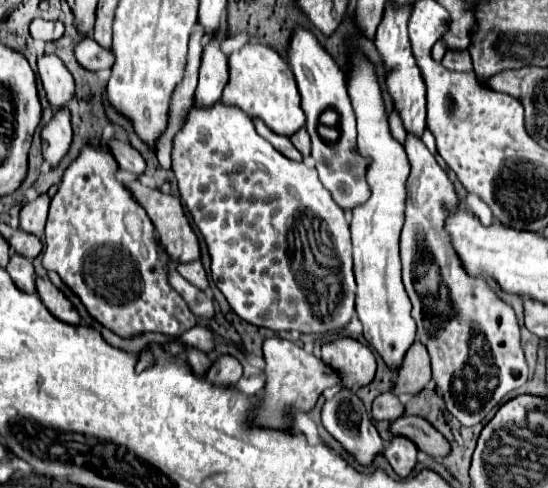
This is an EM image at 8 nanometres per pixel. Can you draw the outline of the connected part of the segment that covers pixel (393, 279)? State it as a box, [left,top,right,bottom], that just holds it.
[348,57,416,371]

